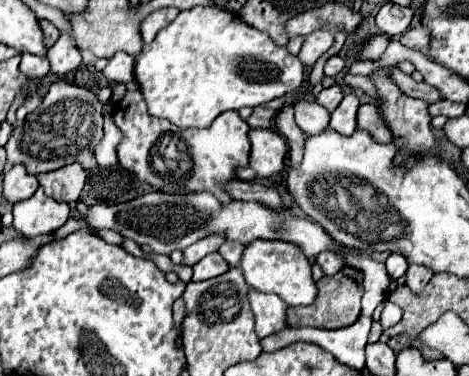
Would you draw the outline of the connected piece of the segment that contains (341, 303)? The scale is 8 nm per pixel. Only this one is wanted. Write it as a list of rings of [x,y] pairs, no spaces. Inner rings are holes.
[[[345,266],[345,270],[339,270],[335,276],[323,276],[319,282],[319,296],[309,306],[297,306],[289,308],[289,324],[299,326],[313,326],[313,328],[343,328],[351,326],[361,312],[361,296],[363,296],[363,274],[357,268]]]

